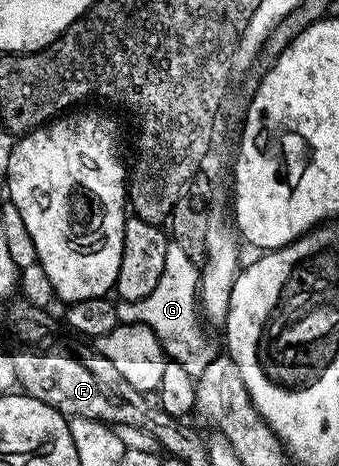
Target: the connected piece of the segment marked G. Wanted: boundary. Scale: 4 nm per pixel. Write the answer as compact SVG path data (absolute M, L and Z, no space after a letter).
M168 244L165 251L165 271L161 271L161 280L149 295L139 303L141 309L140 324L148 325L157 335L163 352L168 358L185 367L191 376L198 378L205 367L217 355L217 349L211 346L209 338L203 334L204 322L199 308L199 275L200 266L181 247Z

